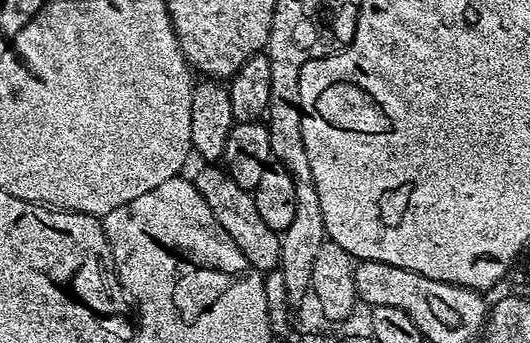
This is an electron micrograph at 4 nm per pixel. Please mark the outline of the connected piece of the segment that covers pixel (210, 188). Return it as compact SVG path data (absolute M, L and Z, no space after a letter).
M201 167L205 168L198 170L197 176L195 175L195 183L199 194L203 194L203 202L207 202L207 206L211 206L211 214L215 214L219 226L223 226L223 230L227 230L227 234L231 234L235 246L239 246L239 250L243 250L243 258L247 258L247 262L251 262L251 266L255 266L257 272L264 274L274 271L281 263L279 258L281 237L278 232L271 230L271 226L267 226L267 222L263 222L263 217L260 216L259 210L255 206L252 191L241 189L238 183L231 179L224 167Z

